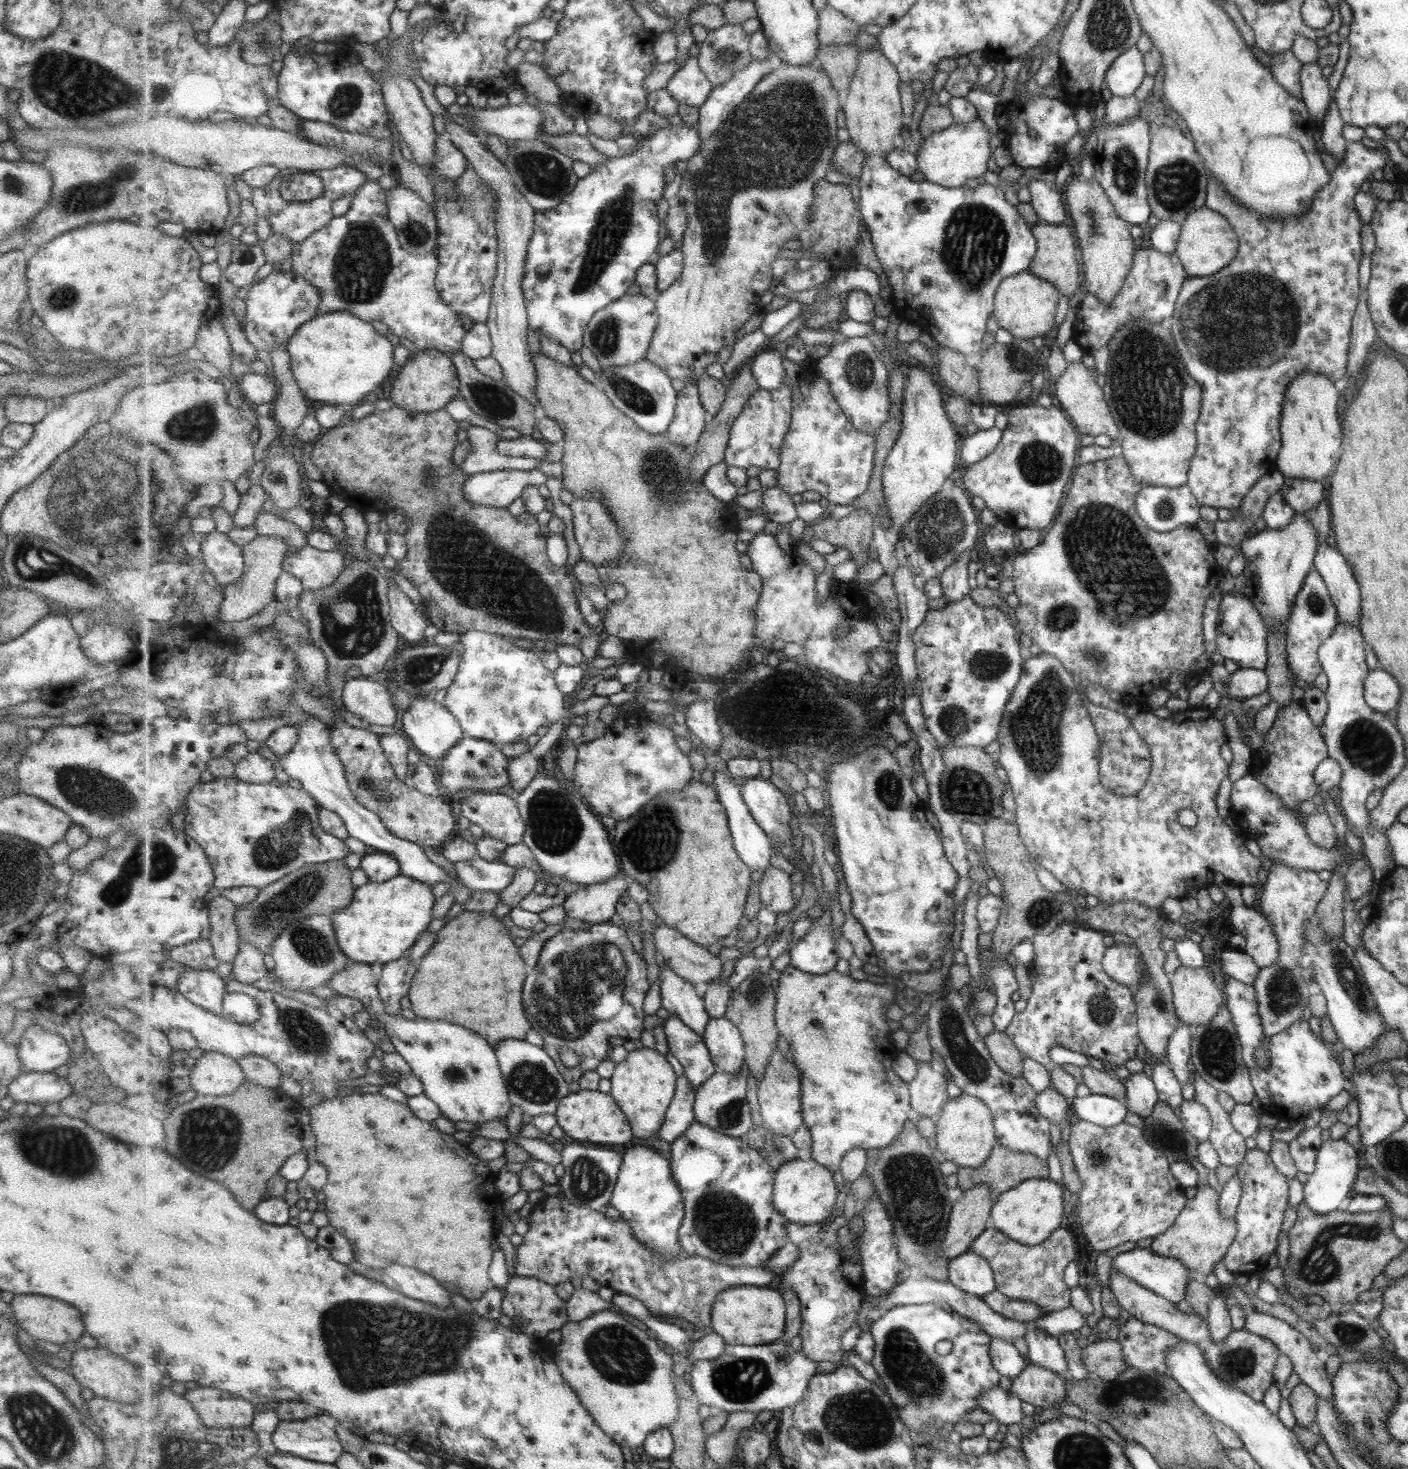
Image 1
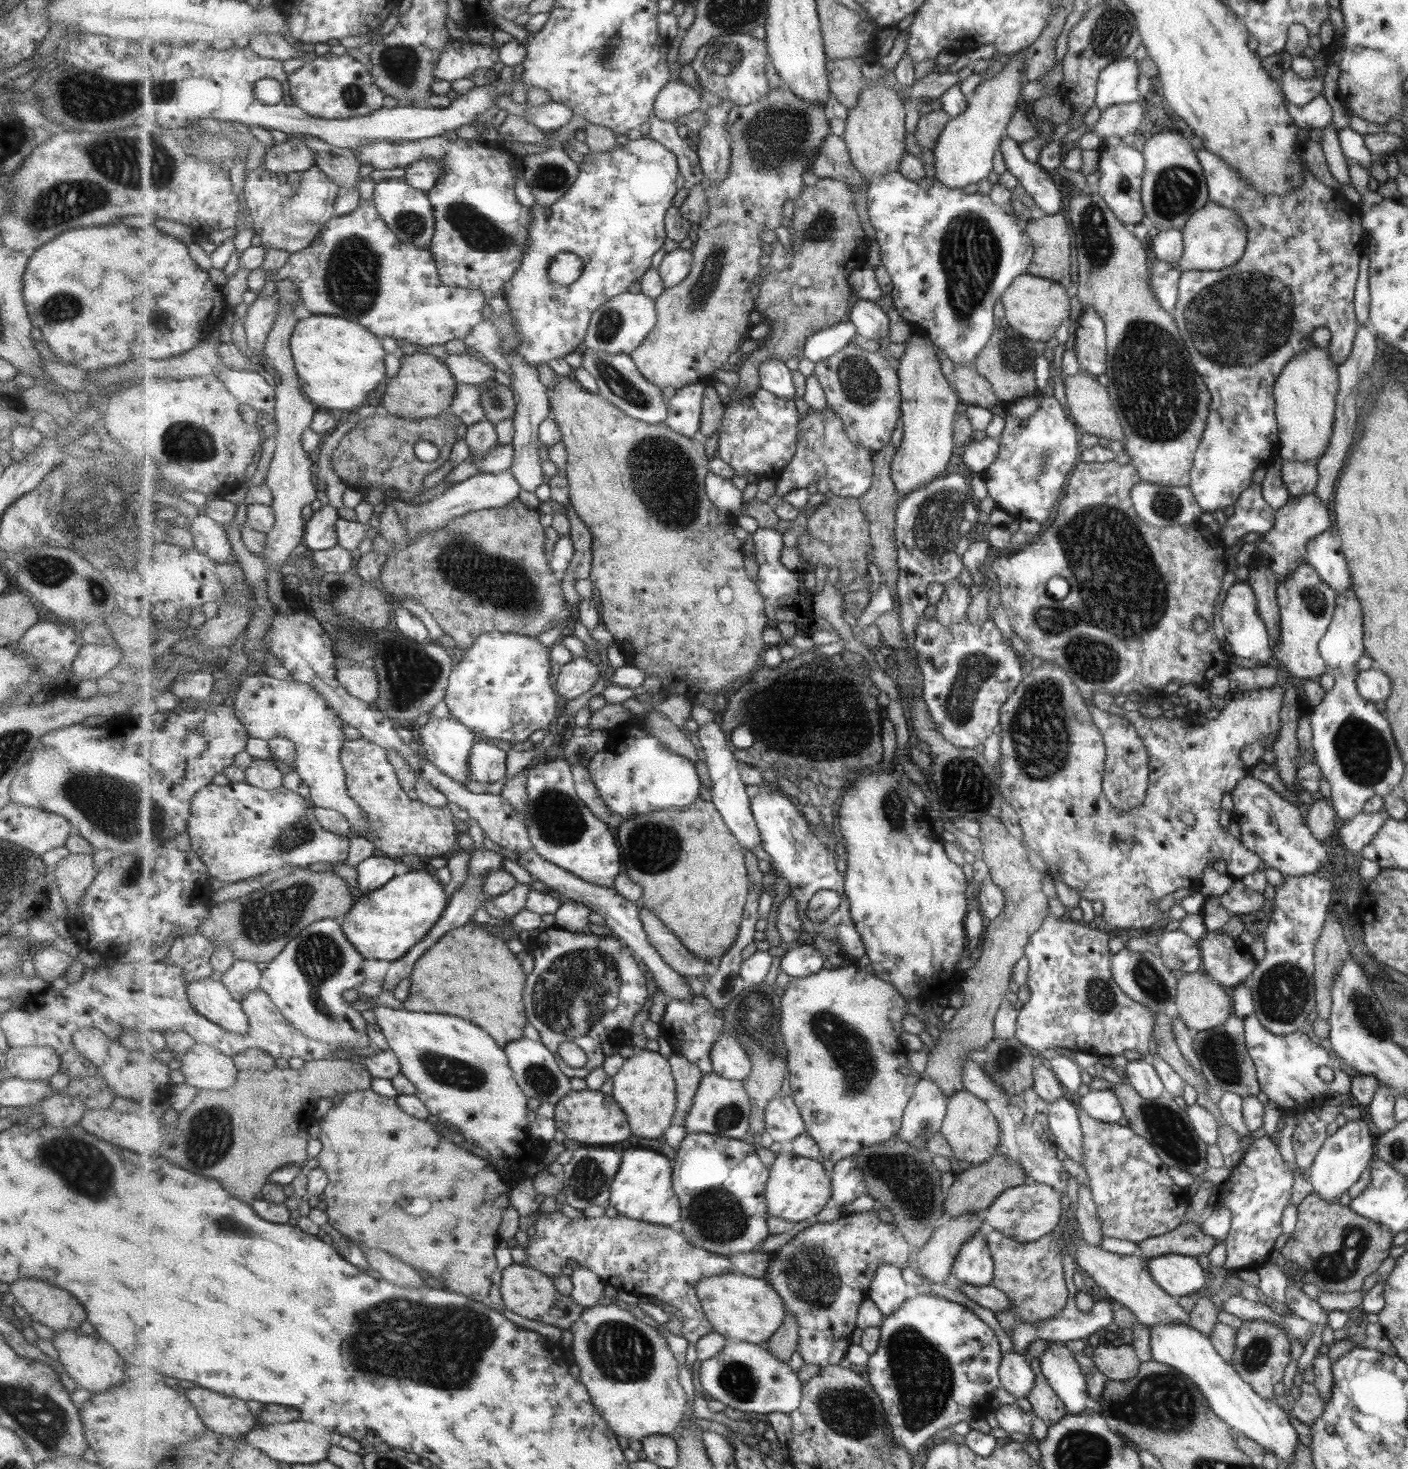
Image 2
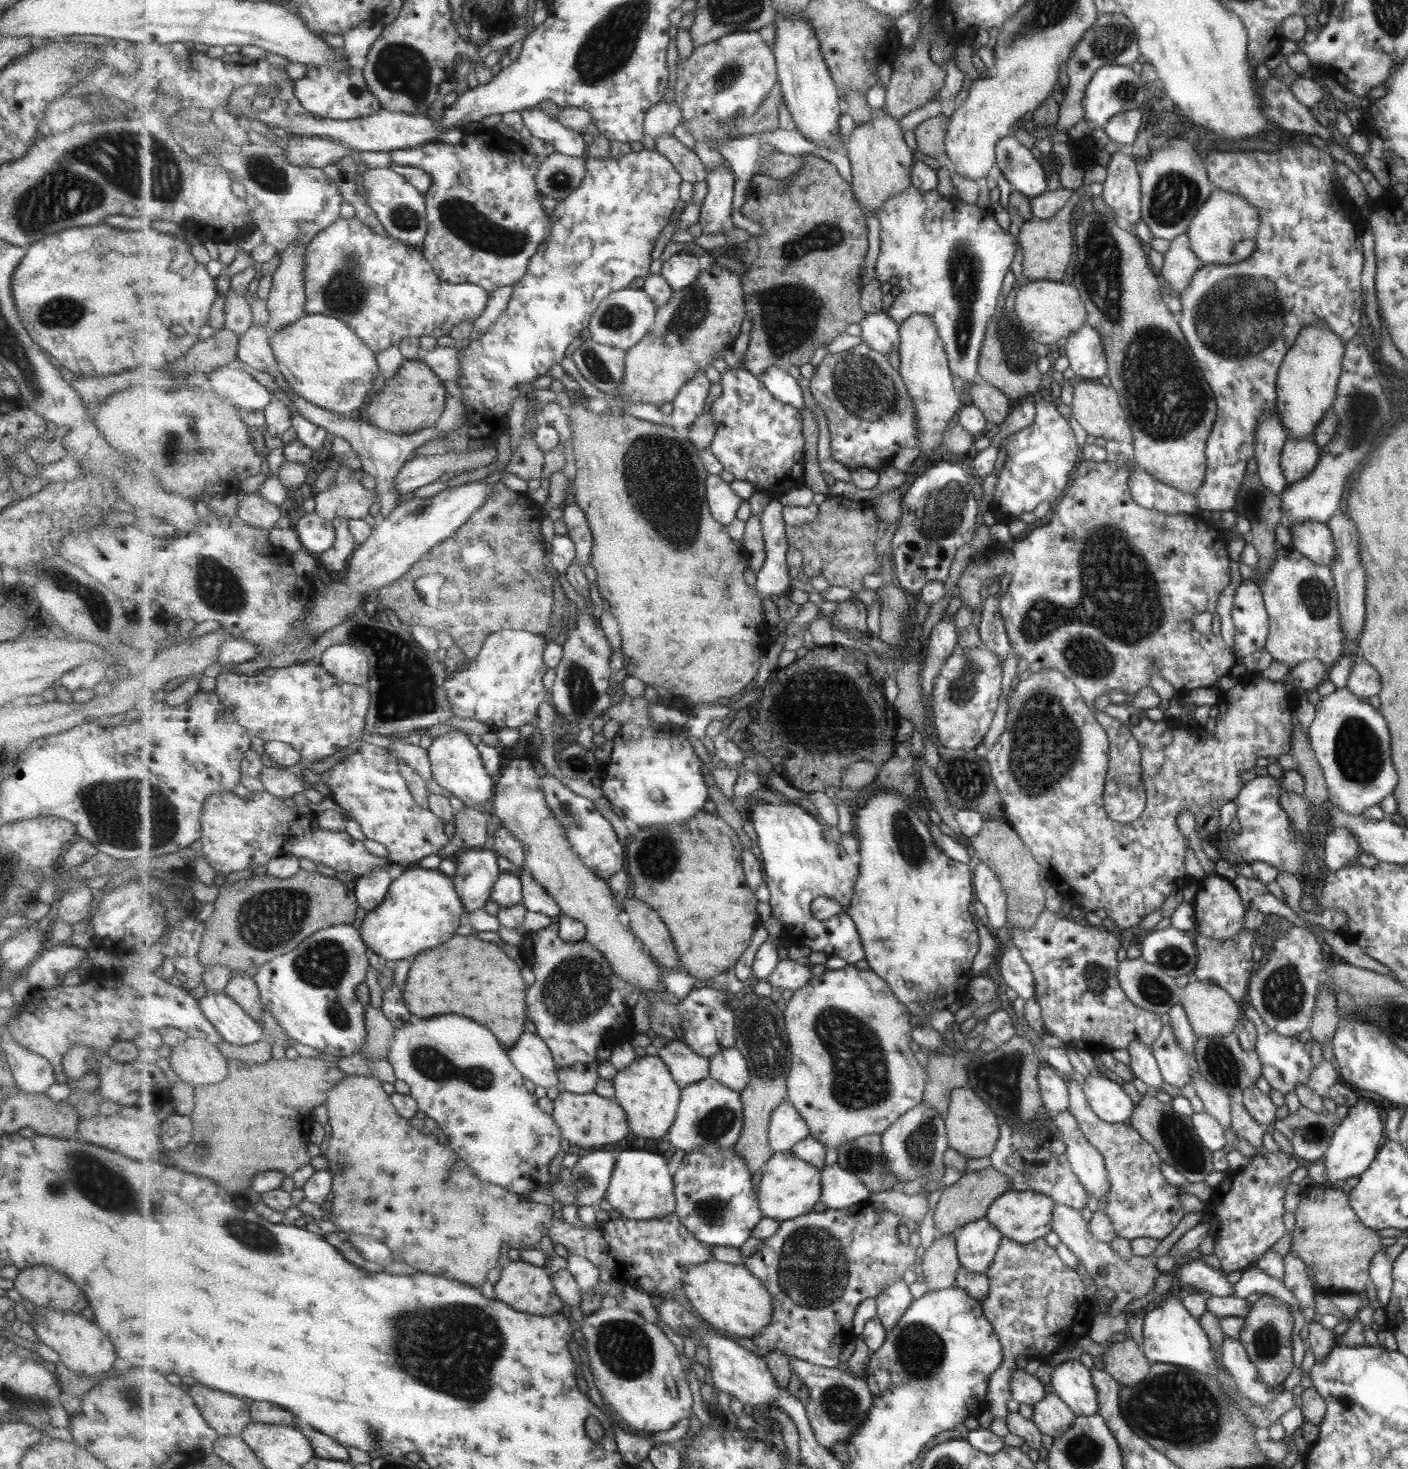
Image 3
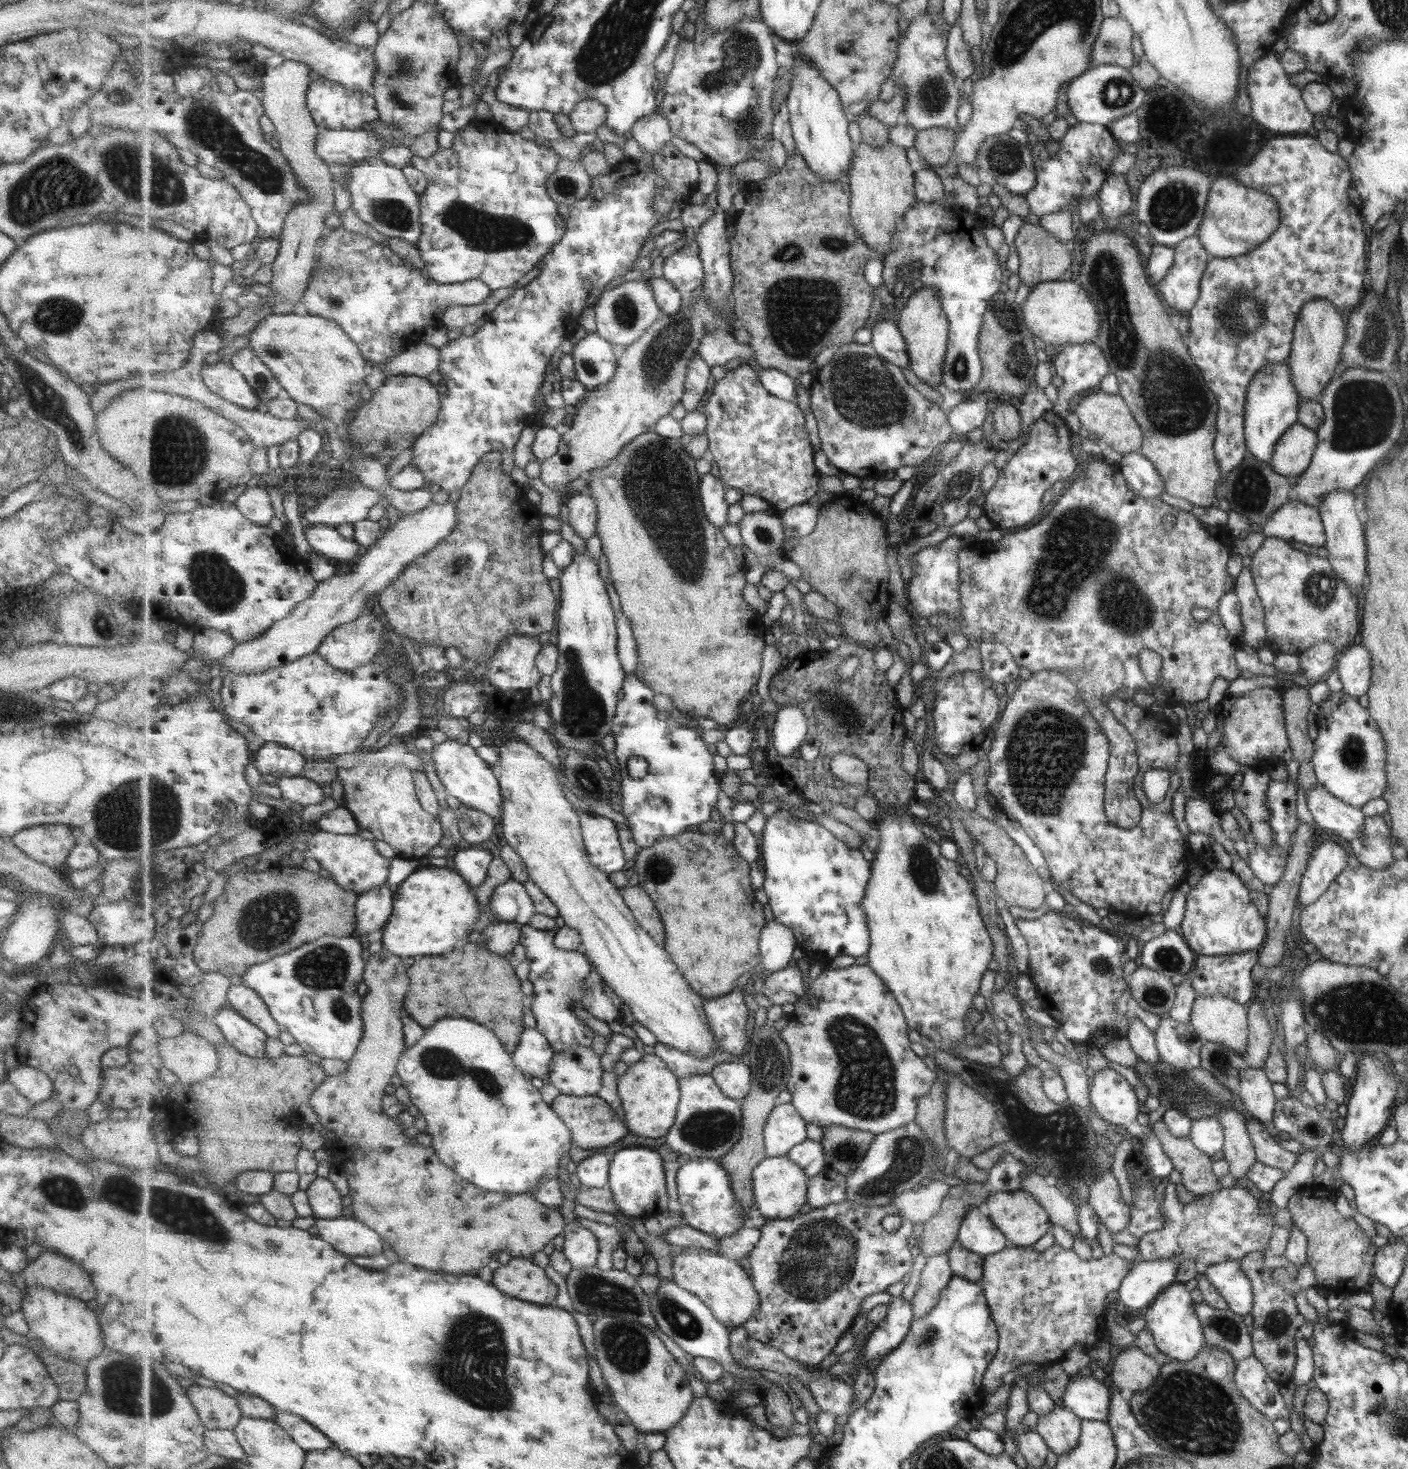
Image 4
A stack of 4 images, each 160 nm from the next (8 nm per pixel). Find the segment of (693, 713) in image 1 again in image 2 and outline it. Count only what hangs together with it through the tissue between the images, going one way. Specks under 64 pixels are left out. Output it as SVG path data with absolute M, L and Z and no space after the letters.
M712 721L697 730L697 736L701 742L702 750L705 754L705 763L708 766L712 781L711 802L720 810L725 822L733 831L735 838L739 840L744 850L752 850L759 844L762 846L761 831L759 831L756 818L752 811L752 798L747 794L747 785L742 779L743 764L735 756L733 746L720 724Z

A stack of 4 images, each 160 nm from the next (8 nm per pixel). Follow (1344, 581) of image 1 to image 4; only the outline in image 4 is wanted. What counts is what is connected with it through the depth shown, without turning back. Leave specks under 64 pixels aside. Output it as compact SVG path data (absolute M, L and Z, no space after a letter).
M1291 499L1278 506L1261 525L1265 537L1301 543L1304 548L1322 551L1327 536L1319 511L1306 502Z

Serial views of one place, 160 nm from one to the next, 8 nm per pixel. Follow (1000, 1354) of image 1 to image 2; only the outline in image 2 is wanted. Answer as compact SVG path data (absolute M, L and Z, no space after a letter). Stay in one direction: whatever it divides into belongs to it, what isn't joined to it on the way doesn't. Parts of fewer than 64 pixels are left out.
M1015 1352L1001 1355L999 1371L1000 1387L1005 1389L1012 1397L1025 1398L1029 1395L1029 1391L1033 1390L1033 1382L1035 1382L1035 1374L1029 1368L1029 1364L1023 1360L1023 1356L1019 1356Z

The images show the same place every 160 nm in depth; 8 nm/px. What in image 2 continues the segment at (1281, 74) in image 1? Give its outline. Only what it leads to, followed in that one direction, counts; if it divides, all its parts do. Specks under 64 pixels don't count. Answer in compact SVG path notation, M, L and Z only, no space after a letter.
M1288 68L1278 81L1284 97L1295 106L1303 106L1322 94L1321 77L1302 79Z

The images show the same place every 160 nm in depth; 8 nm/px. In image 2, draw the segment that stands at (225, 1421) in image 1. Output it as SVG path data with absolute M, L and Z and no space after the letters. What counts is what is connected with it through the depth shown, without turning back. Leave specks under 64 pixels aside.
M202 1387L185 1394L196 1406L209 1431L235 1438L246 1438L256 1428L258 1420L251 1414L247 1402Z

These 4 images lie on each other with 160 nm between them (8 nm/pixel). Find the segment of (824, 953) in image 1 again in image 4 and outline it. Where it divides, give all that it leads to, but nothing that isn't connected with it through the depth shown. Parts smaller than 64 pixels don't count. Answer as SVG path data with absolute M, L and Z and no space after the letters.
M797 966L768 974L762 986L762 993L774 1004L796 1004L798 999L805 996L808 980L801 976Z

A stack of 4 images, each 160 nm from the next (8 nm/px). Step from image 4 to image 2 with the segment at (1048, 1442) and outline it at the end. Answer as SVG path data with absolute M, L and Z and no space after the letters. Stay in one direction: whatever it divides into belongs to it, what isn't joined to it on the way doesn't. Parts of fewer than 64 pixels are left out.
M1038 1374L1033 1382L1033 1390L1025 1397L1032 1408L1031 1413L1042 1420L1047 1426L1059 1422L1065 1414L1068 1414L1064 1403L1056 1396L1053 1388L1049 1387L1048 1380Z

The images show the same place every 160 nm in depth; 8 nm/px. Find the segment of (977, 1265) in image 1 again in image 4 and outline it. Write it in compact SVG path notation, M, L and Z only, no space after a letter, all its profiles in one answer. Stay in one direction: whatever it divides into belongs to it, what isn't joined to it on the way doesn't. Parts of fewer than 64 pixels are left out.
M972 1206L966 1210L956 1242L983 1258L986 1254L995 1254L1003 1250L1008 1239L988 1218L982 1207Z

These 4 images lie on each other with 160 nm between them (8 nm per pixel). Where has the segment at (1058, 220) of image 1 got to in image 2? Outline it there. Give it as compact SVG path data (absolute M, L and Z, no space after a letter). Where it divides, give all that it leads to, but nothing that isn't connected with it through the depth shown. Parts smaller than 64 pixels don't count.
M1009 137L1000 142L1000 152L1006 171L1017 179L1018 184L1044 214L1060 212L1059 190L1041 165L1025 160L1018 143Z

